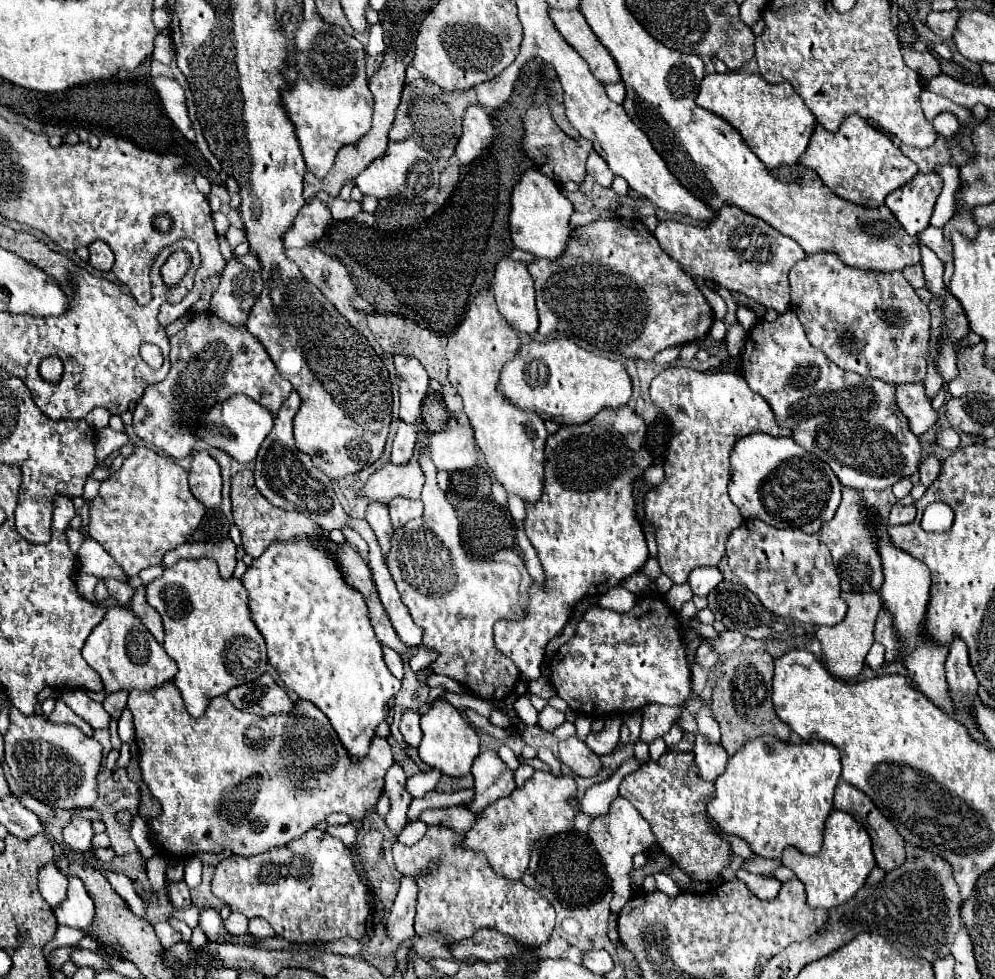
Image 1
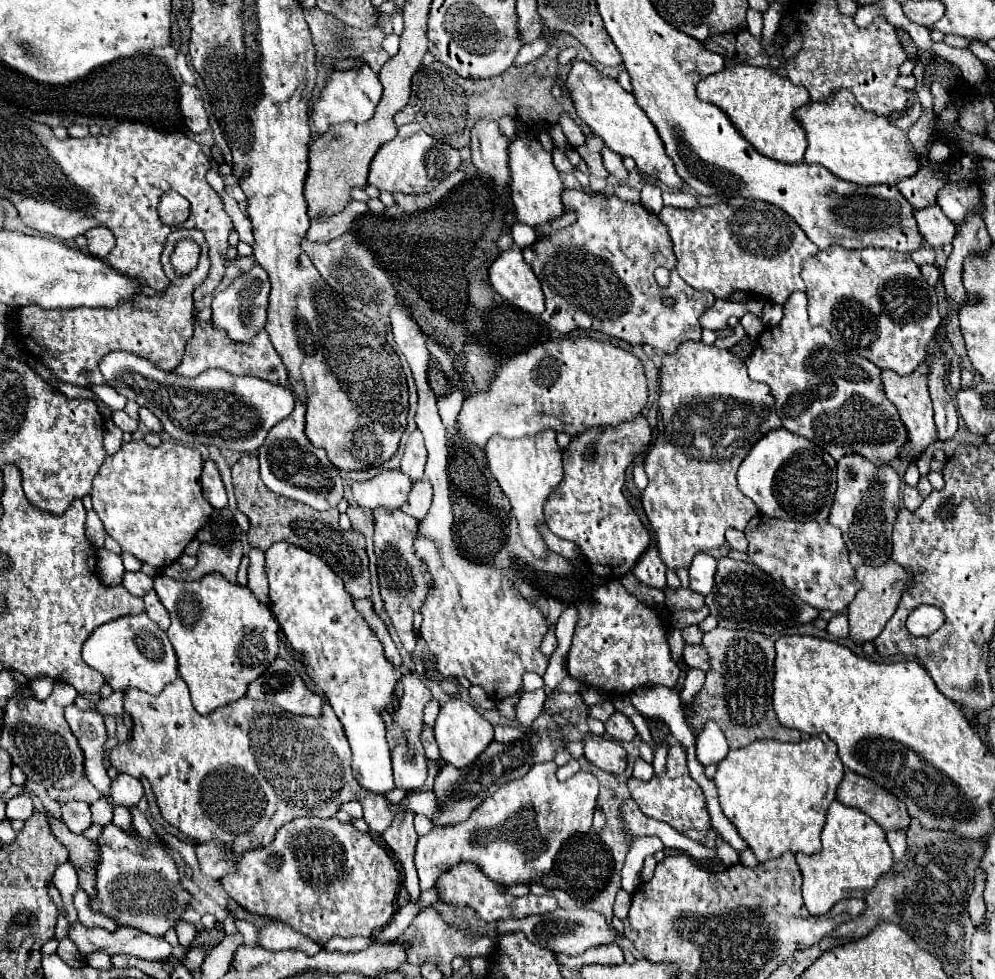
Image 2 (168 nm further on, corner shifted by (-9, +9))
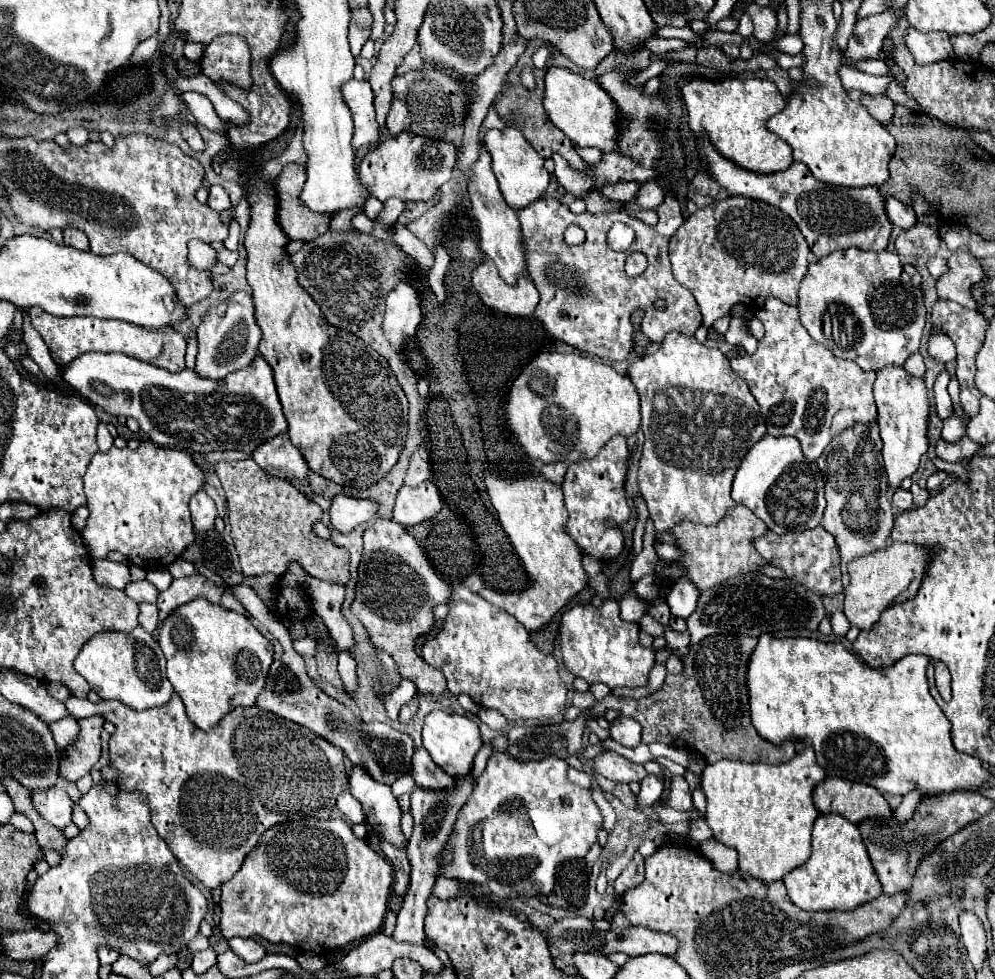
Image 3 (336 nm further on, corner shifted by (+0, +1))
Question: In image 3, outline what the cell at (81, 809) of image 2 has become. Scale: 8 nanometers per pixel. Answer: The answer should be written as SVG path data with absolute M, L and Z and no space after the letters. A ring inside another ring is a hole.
M51 786L47 790L35 790L31 792L31 802L35 806L35 810L53 826L63 828L67 824L71 824L71 798L67 796L67 792Z

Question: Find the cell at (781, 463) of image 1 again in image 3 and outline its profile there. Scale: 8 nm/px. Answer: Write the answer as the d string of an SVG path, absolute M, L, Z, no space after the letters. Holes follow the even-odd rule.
M769 434L759 440L741 460L733 480L731 498L757 514L775 534L815 528L819 526L825 510L823 478L815 462L807 462L807 458L803 458L795 438L775 438Z

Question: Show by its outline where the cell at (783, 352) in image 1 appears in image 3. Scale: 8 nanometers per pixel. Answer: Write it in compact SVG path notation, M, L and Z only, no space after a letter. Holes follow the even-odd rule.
M767 298L763 308L757 310L757 318L765 326L765 338L759 342L759 348L753 356L731 358L731 368L737 376L741 376L747 384L751 394L759 404L759 412L765 420L767 434L771 436L793 436L799 440L803 456L811 462L819 458L823 448L831 442L833 434L853 426L855 422L869 424L877 418L875 402L873 402L873 382L877 372L865 372L851 360L835 360L835 356L817 340L813 340L807 330L799 322L799 308L783 304L781 300Z

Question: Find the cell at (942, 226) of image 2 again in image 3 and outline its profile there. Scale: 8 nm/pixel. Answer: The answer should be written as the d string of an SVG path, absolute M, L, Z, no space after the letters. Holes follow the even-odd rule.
M885 196L885 214L891 220L891 224L901 230L907 230L907 226L913 226L917 220L911 206L907 206L901 200L891 198L891 196Z

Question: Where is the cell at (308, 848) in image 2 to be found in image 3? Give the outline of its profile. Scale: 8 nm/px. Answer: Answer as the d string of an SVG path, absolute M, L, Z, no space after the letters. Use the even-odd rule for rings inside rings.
M299 818L293 822L281 822L265 830L239 872L223 882L219 928L225 938L259 936L269 942L285 942L291 946L319 944L327 950L341 948L349 942L363 940L381 928L391 882L391 864L373 852L365 840L359 840L345 820Z

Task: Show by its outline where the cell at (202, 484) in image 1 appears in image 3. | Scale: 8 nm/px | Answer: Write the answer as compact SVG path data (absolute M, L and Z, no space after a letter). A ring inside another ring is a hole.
M205 490L197 492L191 498L191 522L195 532L207 532L213 528L213 522L217 518L217 508L213 500L205 494Z

